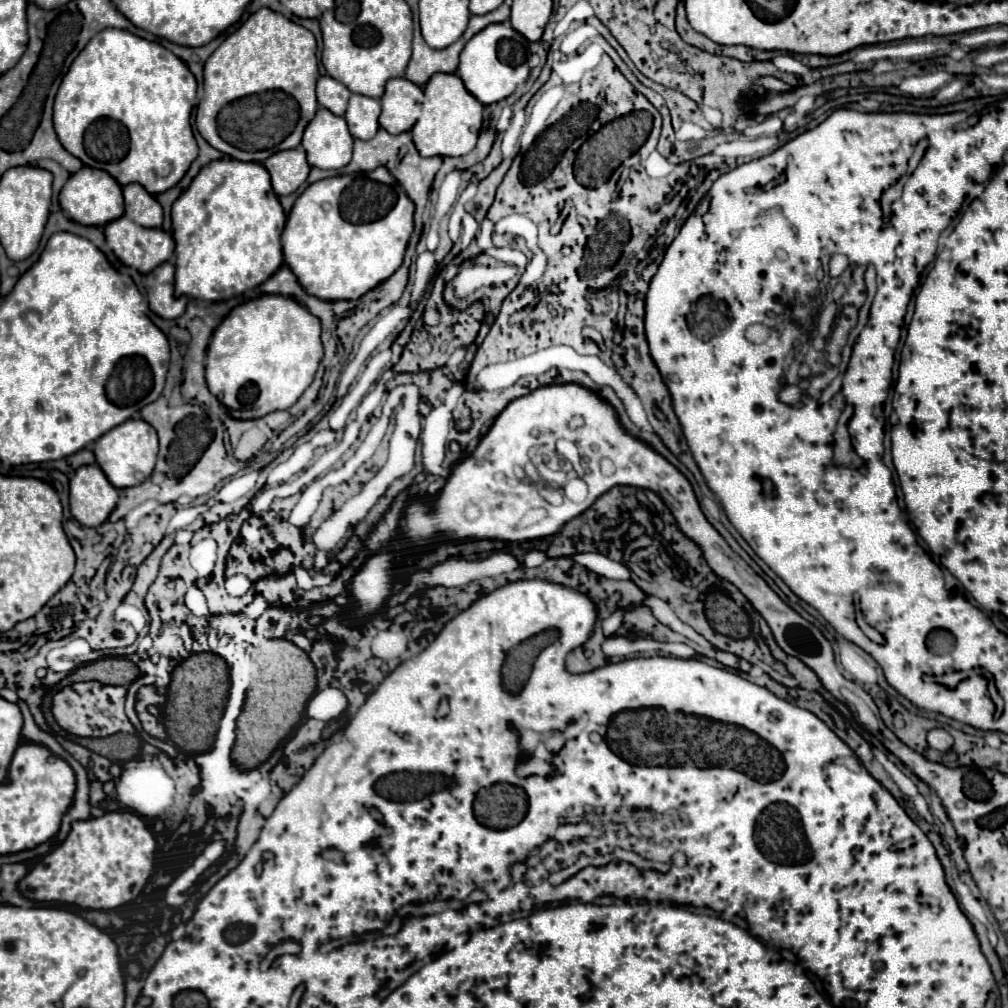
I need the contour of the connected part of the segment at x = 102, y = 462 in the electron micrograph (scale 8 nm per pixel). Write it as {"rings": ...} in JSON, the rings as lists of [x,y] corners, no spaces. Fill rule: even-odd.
{"rings":[[[128,419],[120,423],[118,427],[114,427],[112,431],[104,433],[94,443],[94,455],[96,455],[96,463],[100,465],[100,469],[106,473],[108,481],[114,487],[118,489],[134,487],[136,483],[142,483],[154,471],[154,463],[158,455],[158,437],[156,437],[154,427],[148,425],[146,421]]]}

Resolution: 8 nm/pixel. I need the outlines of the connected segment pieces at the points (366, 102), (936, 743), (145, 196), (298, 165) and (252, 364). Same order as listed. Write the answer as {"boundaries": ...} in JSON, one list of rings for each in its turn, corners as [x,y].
{"boundaries":[[[[352,95],[344,119],[354,139],[364,139],[364,141],[372,139],[372,135],[376,135],[376,131],[380,129],[378,117],[380,117],[378,99],[364,97],[364,95]]],[[[930,729],[928,731],[928,745],[936,751],[948,751],[952,747],[952,735],[946,729]]],[[[138,183],[124,187],[124,203],[126,203],[124,215],[130,217],[134,223],[140,223],[142,227],[152,227],[152,229],[158,229],[162,225],[162,207]]],[[[302,149],[278,151],[270,155],[262,165],[268,169],[272,177],[272,189],[278,197],[294,193],[310,173],[310,165]]],[[[262,295],[242,303],[214,331],[206,357],[206,381],[210,393],[230,409],[236,419],[258,419],[272,411],[292,407],[304,389],[312,383],[318,363],[324,355],[320,341],[320,319],[310,315],[300,303],[282,295]]]]}

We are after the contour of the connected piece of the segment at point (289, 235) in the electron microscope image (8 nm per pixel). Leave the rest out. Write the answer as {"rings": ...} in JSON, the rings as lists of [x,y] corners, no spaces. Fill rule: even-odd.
{"rings":[[[376,169],[360,175],[340,175],[332,179],[322,179],[306,187],[306,191],[296,199],[294,207],[286,215],[286,223],[280,242],[288,246],[288,267],[298,277],[298,283],[322,301],[338,299],[360,299],[364,293],[380,285],[384,279],[392,277],[402,265],[406,243],[412,235],[412,213],[414,203],[404,195],[404,189],[396,179],[384,169]]]}

